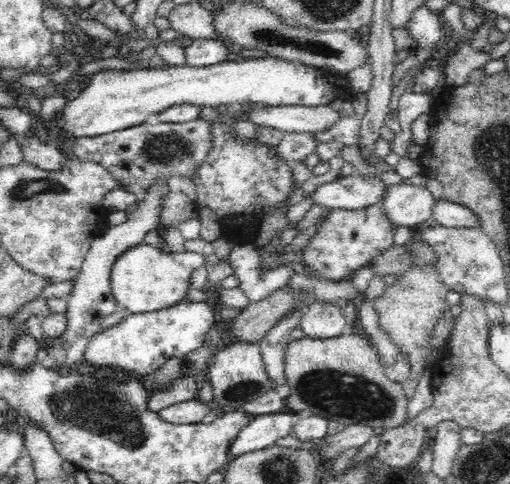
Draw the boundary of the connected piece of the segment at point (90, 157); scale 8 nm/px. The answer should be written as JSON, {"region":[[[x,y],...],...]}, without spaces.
{"region":[[[199,118],[187,121],[186,123],[156,123],[155,125],[146,122],[133,125],[128,129],[121,129],[110,133],[98,135],[98,137],[79,137],[70,144],[70,150],[81,161],[93,161],[104,165],[118,182],[117,188],[134,193],[137,199],[142,202],[144,193],[158,181],[158,179],[170,179],[174,175],[178,177],[192,178],[198,171],[198,167],[206,161],[208,153],[212,149],[212,132],[210,124]]]}

